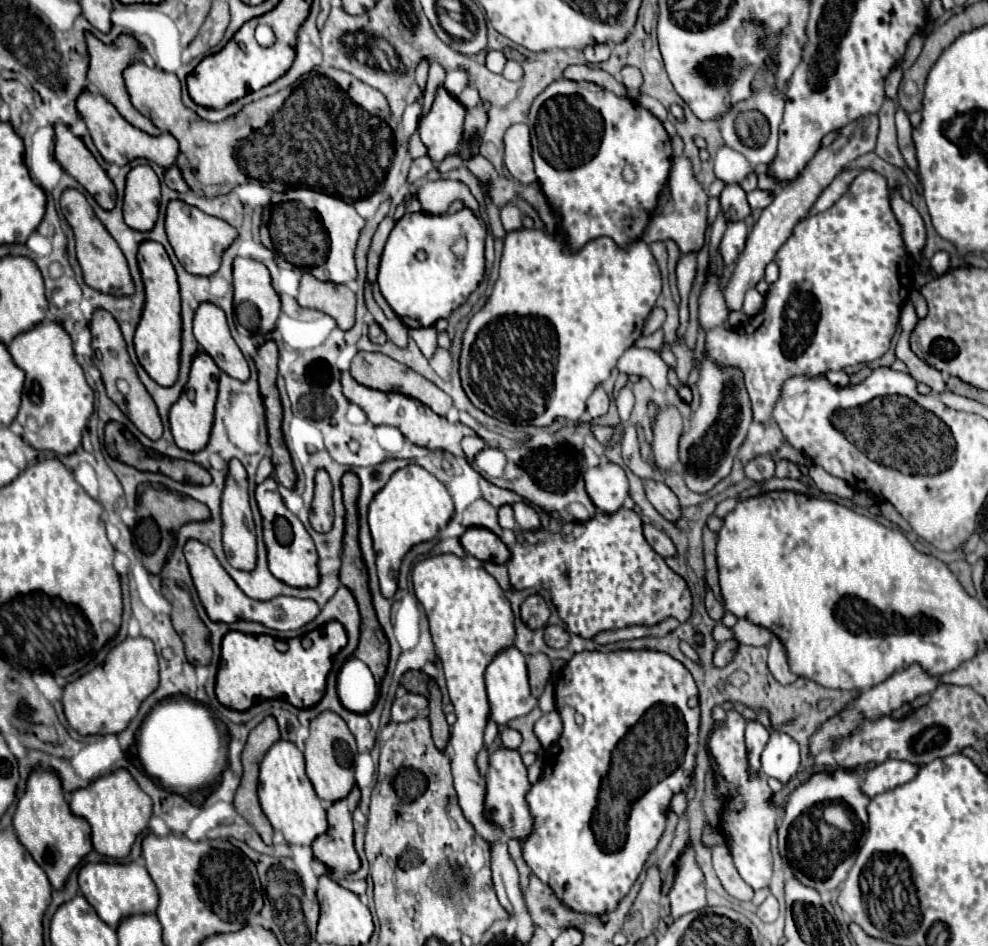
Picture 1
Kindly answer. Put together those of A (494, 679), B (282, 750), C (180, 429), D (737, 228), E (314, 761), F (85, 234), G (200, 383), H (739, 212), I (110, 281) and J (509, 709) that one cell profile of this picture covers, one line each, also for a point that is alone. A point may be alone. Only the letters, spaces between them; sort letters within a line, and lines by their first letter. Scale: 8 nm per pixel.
A J
B
C G
D
E
F I
H

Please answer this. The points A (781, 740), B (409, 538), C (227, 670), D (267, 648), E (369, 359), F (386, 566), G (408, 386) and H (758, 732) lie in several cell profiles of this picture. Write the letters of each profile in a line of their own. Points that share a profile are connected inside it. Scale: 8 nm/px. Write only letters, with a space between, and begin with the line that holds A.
A
B F
C D
E G
H

